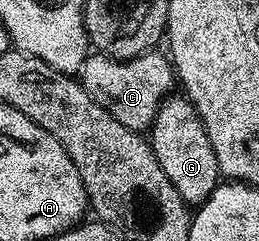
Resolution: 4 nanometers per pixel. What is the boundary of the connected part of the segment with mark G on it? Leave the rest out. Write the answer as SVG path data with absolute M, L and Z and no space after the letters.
M170 94L162 103L151 128L151 146L163 173L167 173L167 181L175 185L175 193L179 193L185 203L200 205L211 197L222 178L221 170L215 161L215 149L211 149L211 137L207 137L199 113L184 94Z

